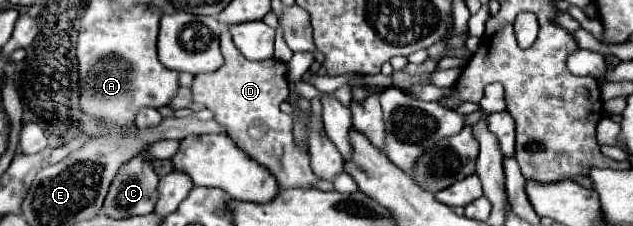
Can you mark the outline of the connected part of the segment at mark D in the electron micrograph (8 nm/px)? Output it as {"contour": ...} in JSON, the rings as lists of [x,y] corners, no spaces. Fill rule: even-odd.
{"contour":[[[229,30],[221,34],[221,52],[225,64],[217,72],[195,76],[191,86],[193,100],[205,104],[215,114],[215,120],[229,130],[237,146],[269,168],[283,188],[311,188],[321,178],[311,170],[309,150],[297,148],[295,144],[293,118],[279,110],[279,104],[289,96],[285,64],[273,58],[261,62],[247,60],[235,48]]]}

